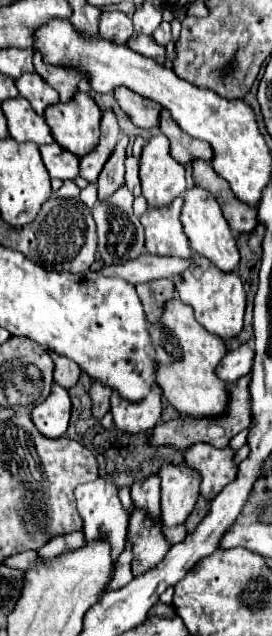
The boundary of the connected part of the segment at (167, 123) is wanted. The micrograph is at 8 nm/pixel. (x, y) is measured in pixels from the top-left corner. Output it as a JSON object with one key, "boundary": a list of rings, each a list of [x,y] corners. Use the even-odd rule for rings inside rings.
{"boundary":[[[167,110],[161,112],[161,126],[159,126],[159,130],[169,138],[169,142],[171,142],[171,156],[179,164],[187,166],[193,160],[205,160],[205,162],[213,160],[213,148],[209,148],[209,144],[205,144],[205,142],[201,142],[197,138],[191,138],[187,132],[183,132],[175,124],[175,120],[169,116]]]}

